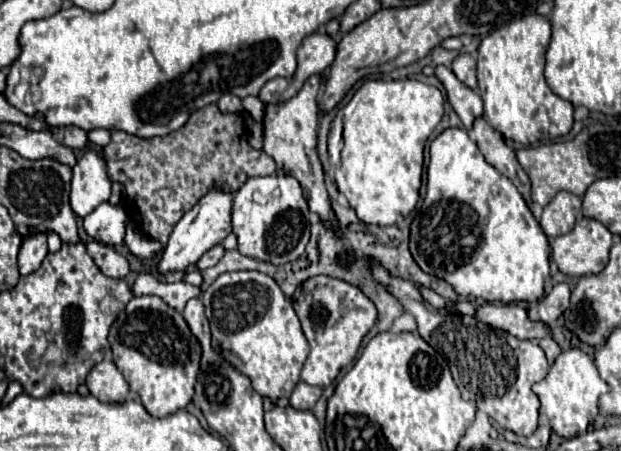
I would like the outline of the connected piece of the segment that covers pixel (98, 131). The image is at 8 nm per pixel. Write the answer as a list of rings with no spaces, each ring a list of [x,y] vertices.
[[[94,128],[94,132],[88,132],[88,140],[96,146],[106,146],[110,142],[110,132],[104,128]]]

